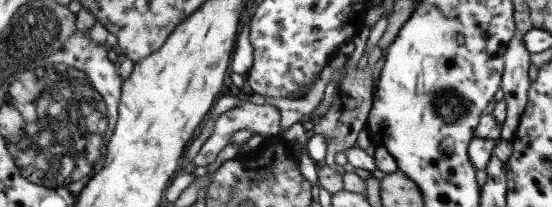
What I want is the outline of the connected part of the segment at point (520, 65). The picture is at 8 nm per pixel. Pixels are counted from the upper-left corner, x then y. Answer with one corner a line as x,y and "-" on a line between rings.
512,36
503,53
503,70
499,87
503,91
506,112
501,123
499,139
510,140
526,105
530,85
527,76
530,64
528,56
529,51
524,47
522,37

